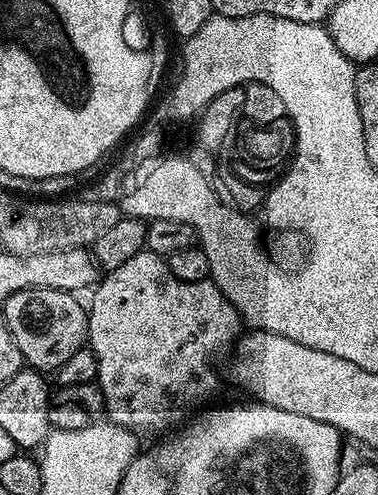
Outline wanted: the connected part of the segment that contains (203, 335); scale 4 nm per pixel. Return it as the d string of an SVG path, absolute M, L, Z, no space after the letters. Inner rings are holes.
M142 249L123 261L123 265L108 272L96 284L93 293L93 300L87 303L87 346L97 362L95 382L105 398L108 422L125 427L138 437L153 435L156 431L169 433L210 402L208 399L217 391L213 358L225 350L226 354L243 331L241 314L231 305L231 301L227 301L225 294L214 282L179 281L162 256Z

